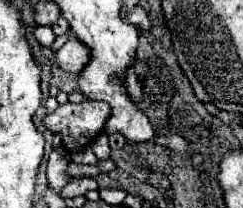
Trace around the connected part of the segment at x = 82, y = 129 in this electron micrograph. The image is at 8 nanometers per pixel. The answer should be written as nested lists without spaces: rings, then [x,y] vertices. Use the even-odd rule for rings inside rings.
[[[83,100],[81,104],[63,104],[55,112],[47,114],[43,124],[63,136],[63,146],[69,152],[75,152],[83,146],[89,146],[105,128],[111,108],[107,102]]]

